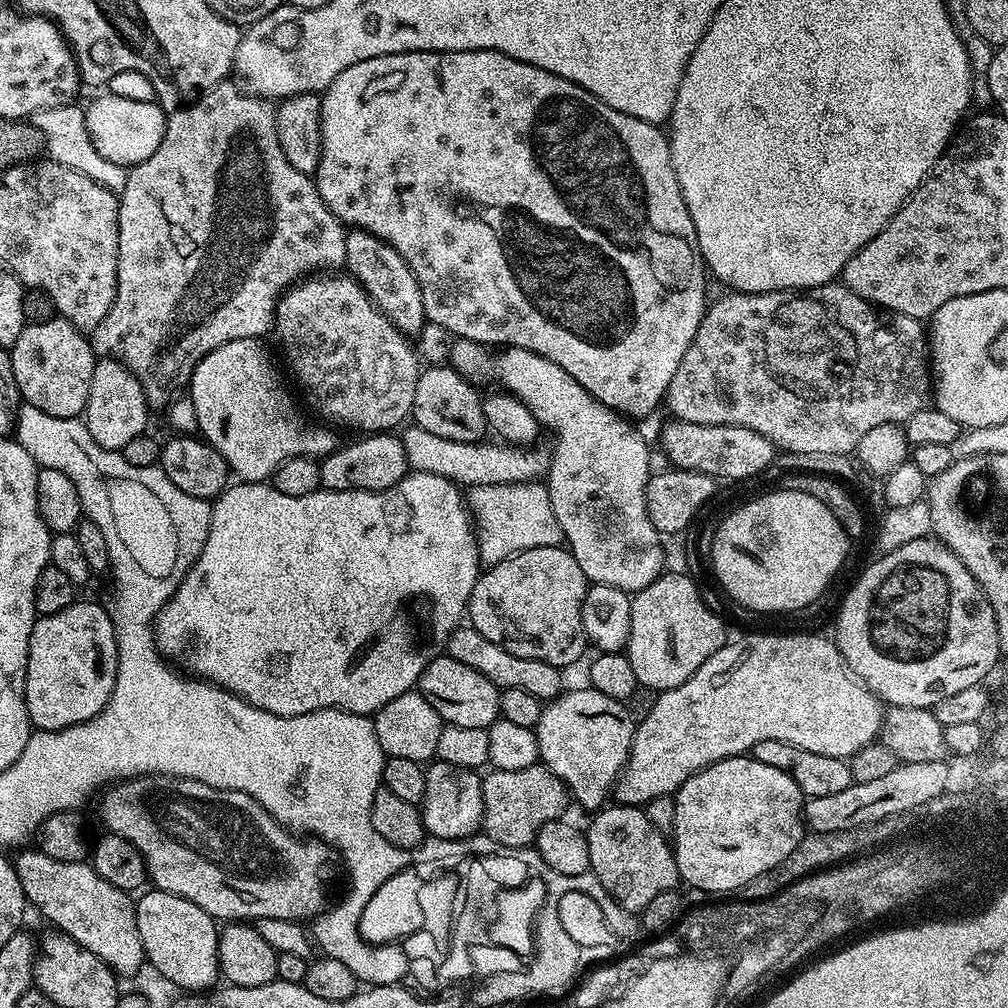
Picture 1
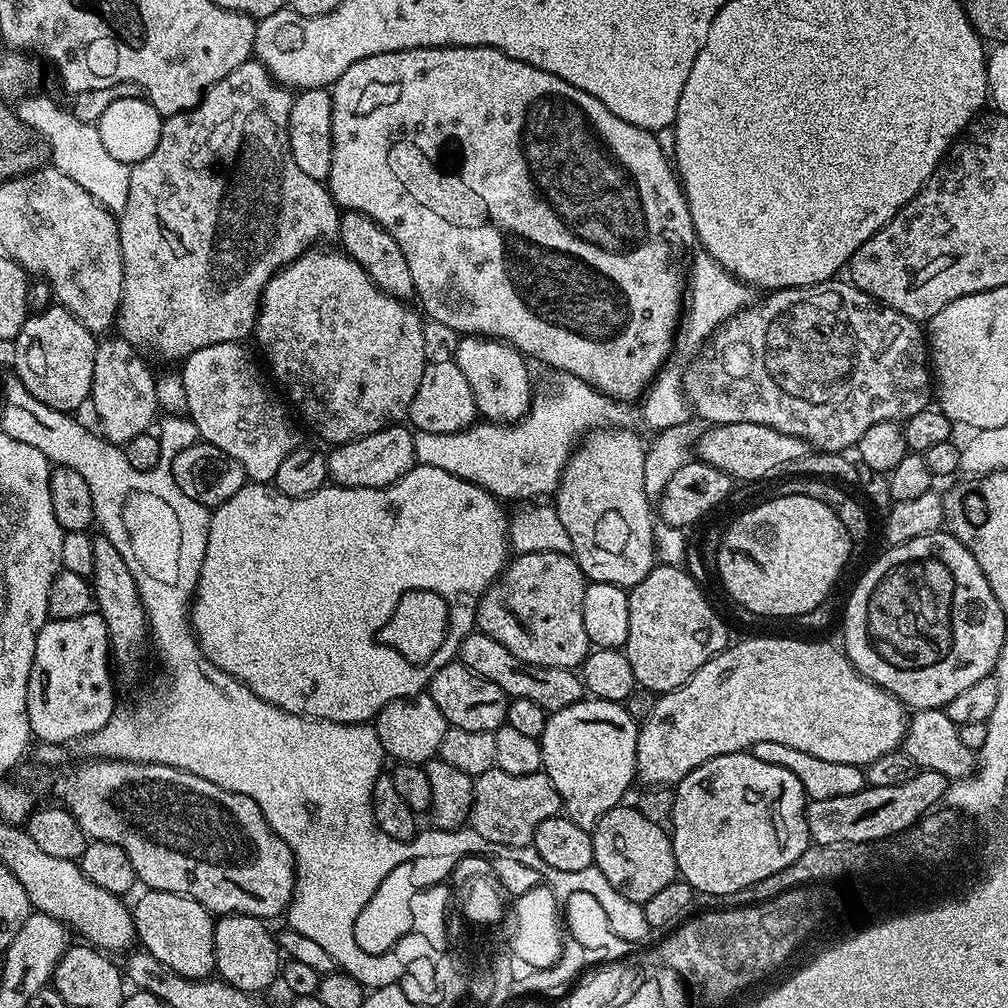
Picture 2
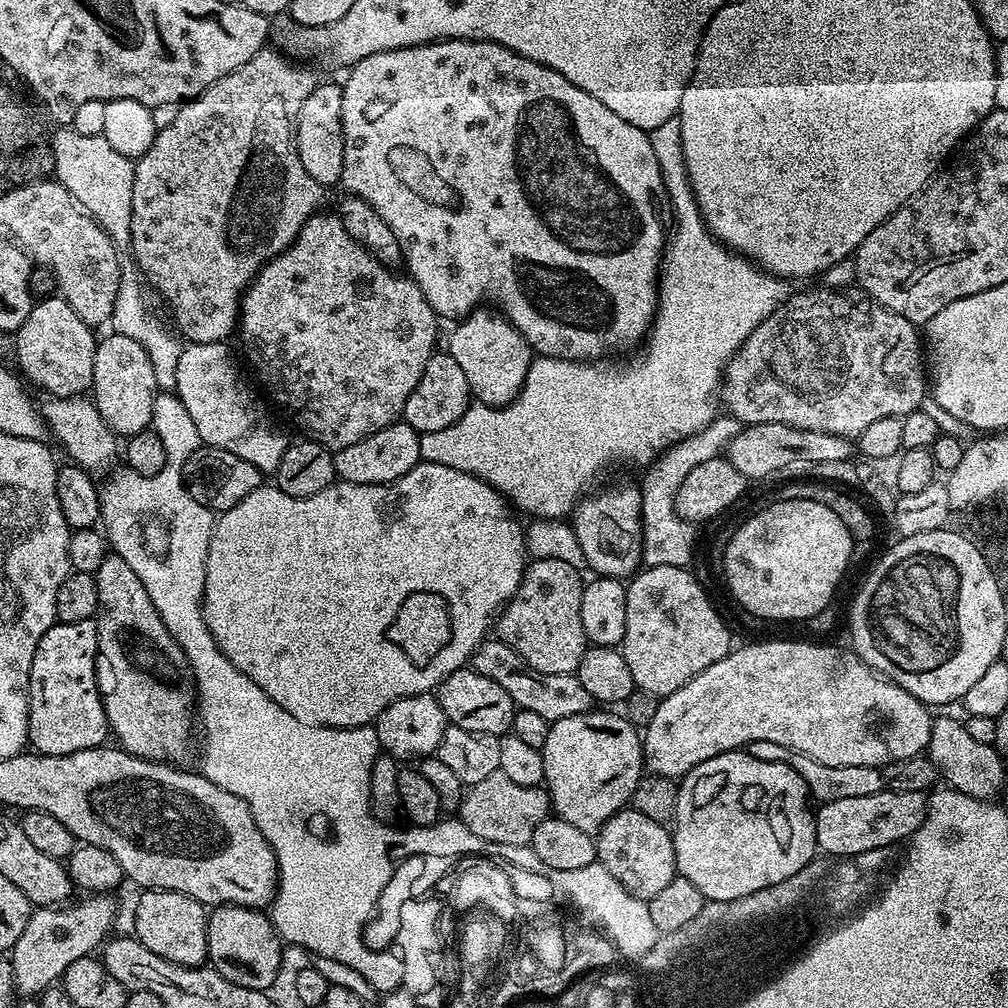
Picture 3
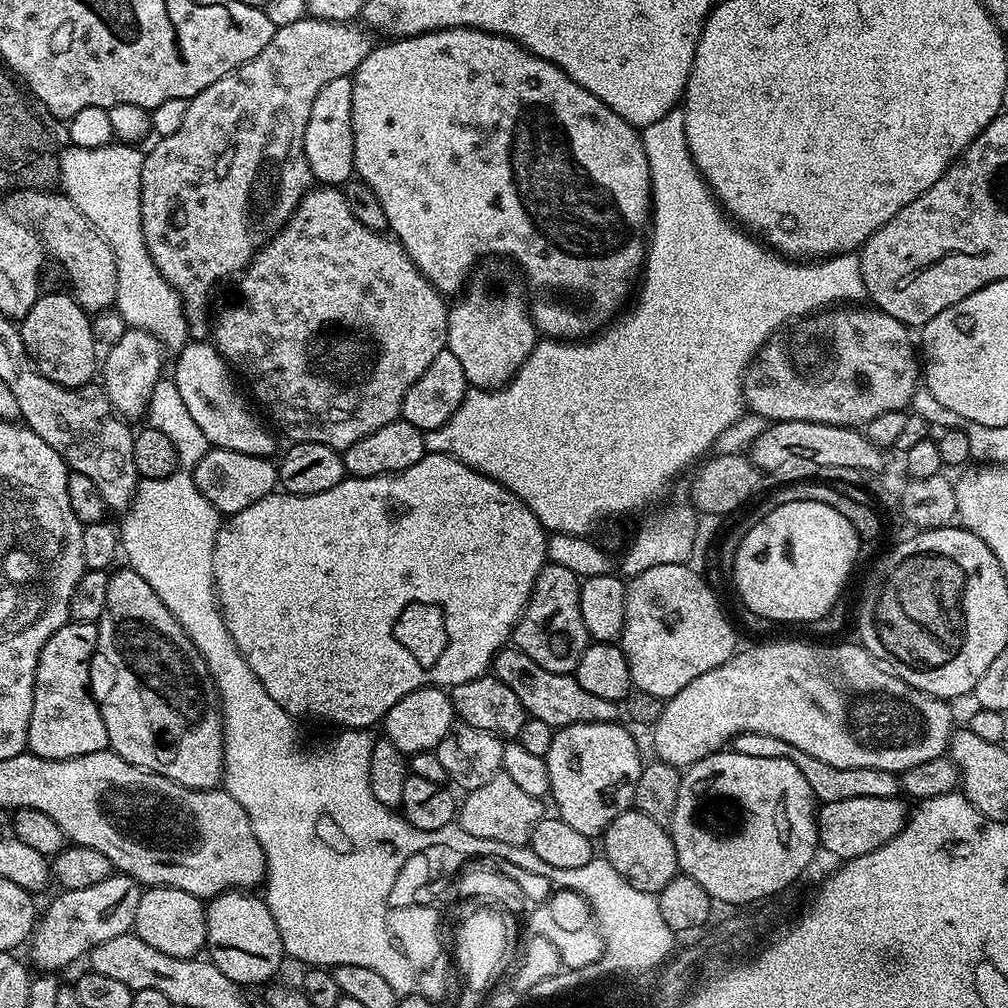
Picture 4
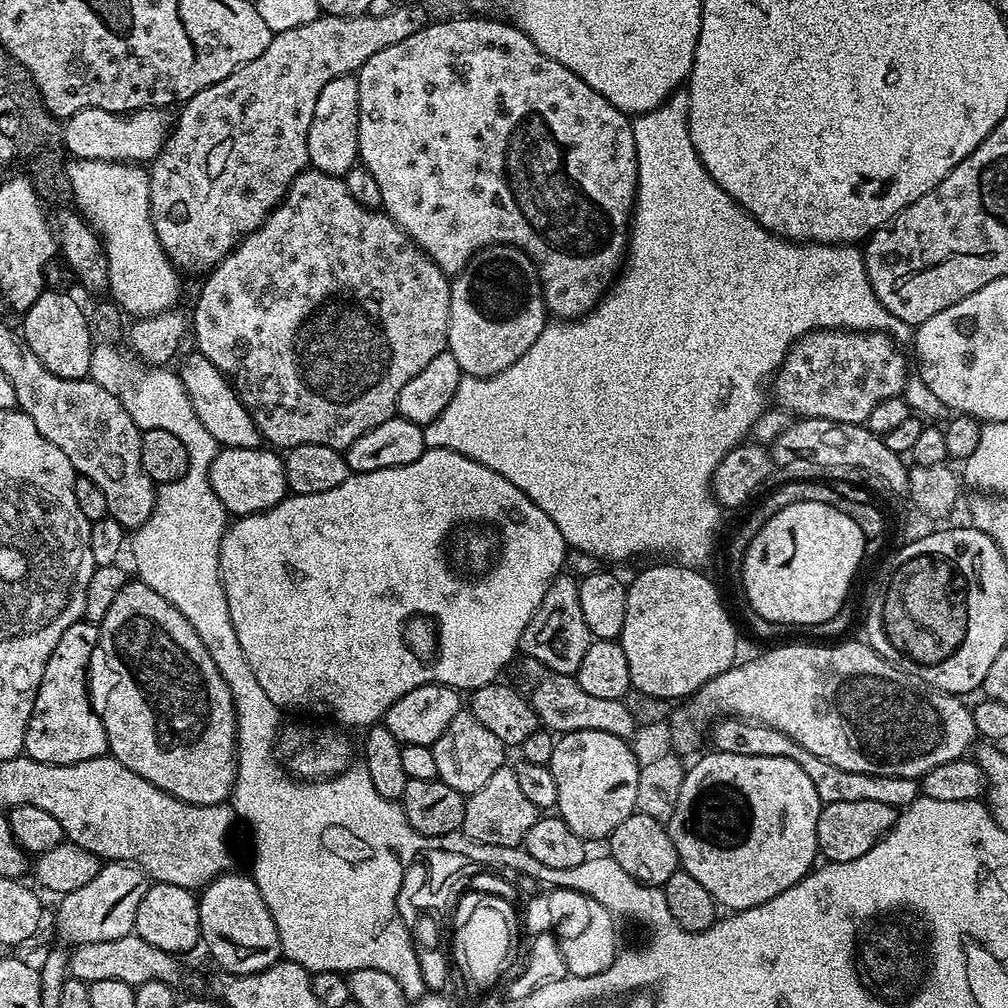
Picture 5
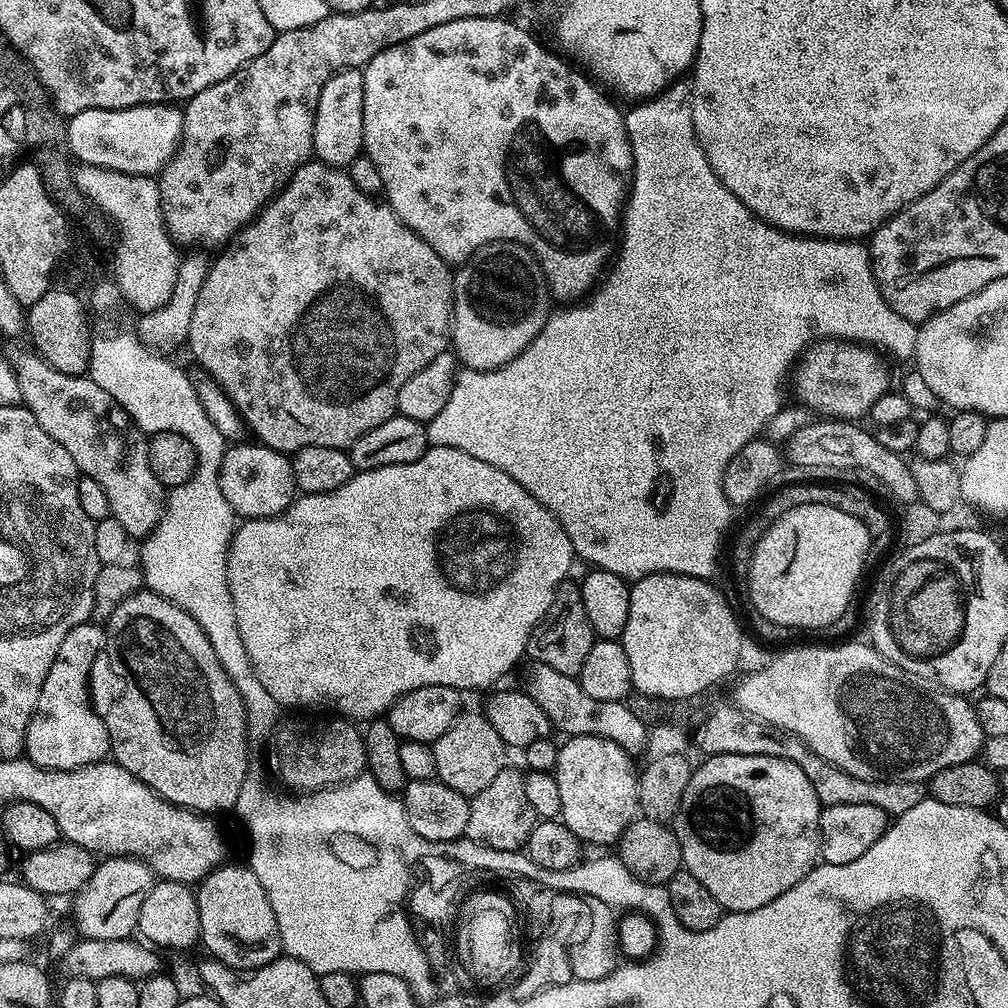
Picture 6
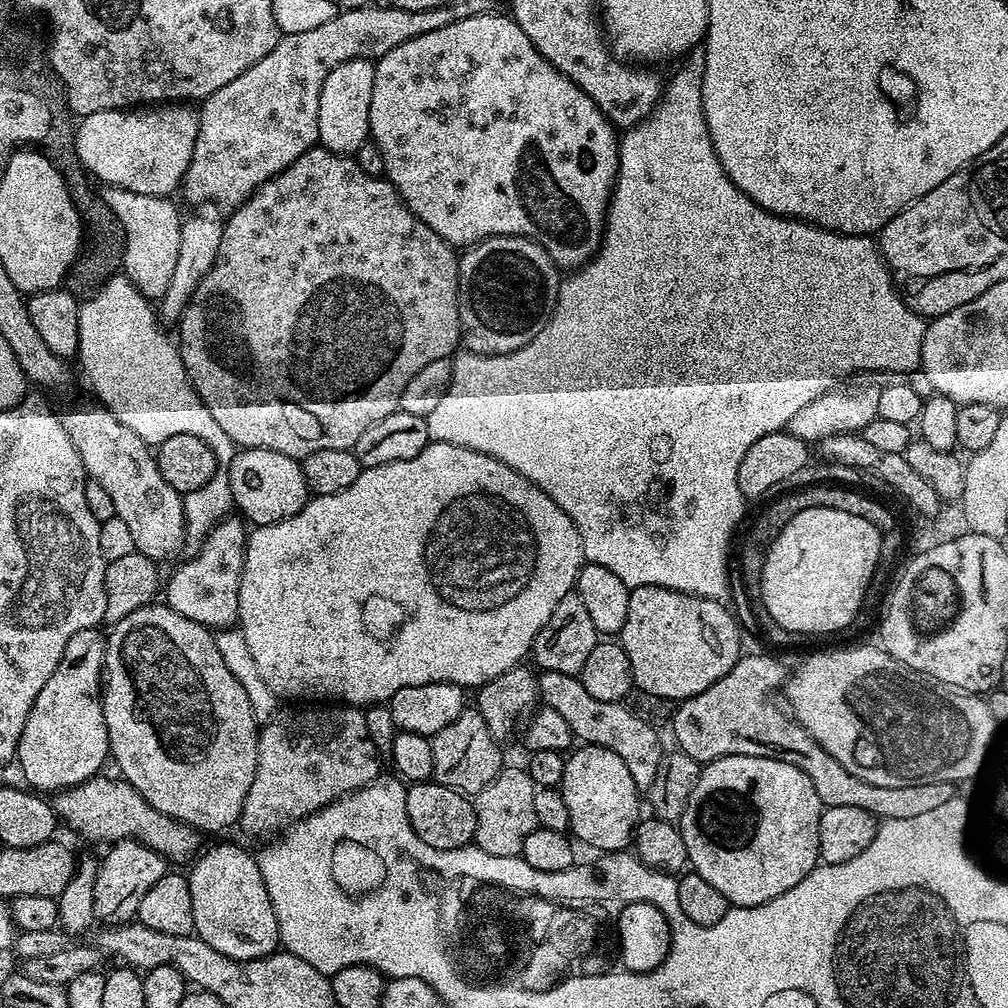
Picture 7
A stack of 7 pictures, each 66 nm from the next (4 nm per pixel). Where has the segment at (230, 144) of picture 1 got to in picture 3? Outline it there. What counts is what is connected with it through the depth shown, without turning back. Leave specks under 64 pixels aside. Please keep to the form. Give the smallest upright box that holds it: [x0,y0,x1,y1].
[130,46,325,344]

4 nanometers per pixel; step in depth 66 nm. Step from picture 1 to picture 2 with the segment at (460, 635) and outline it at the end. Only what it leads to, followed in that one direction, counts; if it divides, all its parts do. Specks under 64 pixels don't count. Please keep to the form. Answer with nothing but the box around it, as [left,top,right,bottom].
[459,630,585,714]

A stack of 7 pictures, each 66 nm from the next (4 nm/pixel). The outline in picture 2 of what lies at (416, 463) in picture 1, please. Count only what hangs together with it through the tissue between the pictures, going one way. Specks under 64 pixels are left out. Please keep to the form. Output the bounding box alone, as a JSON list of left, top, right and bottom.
[414,371,632,502]

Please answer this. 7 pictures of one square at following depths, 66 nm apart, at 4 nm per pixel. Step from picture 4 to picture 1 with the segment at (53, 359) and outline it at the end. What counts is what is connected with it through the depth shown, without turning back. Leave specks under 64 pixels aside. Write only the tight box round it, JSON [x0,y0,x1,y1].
[10,318,97,419]

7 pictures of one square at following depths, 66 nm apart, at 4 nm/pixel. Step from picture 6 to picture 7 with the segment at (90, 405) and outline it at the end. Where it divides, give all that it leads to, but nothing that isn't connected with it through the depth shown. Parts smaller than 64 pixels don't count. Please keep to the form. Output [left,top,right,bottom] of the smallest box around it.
[63,407,186,562]

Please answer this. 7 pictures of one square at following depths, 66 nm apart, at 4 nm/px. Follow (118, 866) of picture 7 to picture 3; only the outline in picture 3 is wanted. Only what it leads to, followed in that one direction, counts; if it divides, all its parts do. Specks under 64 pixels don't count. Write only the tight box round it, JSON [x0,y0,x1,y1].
[10,894,116,998]

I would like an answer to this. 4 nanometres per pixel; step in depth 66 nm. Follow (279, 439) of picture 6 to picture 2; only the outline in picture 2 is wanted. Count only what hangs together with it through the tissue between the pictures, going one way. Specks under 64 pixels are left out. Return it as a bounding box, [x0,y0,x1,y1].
[254,251,430,446]

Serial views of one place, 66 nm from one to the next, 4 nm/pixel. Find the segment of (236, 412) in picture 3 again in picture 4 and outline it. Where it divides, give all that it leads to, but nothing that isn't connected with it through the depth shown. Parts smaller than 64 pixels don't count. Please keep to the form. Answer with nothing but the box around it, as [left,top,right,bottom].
[174,342,276,457]

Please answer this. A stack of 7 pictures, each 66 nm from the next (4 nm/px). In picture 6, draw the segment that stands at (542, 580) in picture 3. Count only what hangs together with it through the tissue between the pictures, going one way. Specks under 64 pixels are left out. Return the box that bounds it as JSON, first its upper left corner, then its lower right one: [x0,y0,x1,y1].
[527,582,594,677]

